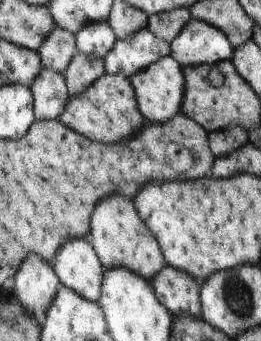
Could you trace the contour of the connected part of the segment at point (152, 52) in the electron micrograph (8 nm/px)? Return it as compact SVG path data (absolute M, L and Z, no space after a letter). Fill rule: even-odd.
M148 27L135 31L132 35L124 39L117 39L115 44L107 51L105 55L106 73L124 74L130 77L132 73L139 72L145 67L151 66L158 59L171 53L171 44L165 39L156 37Z

